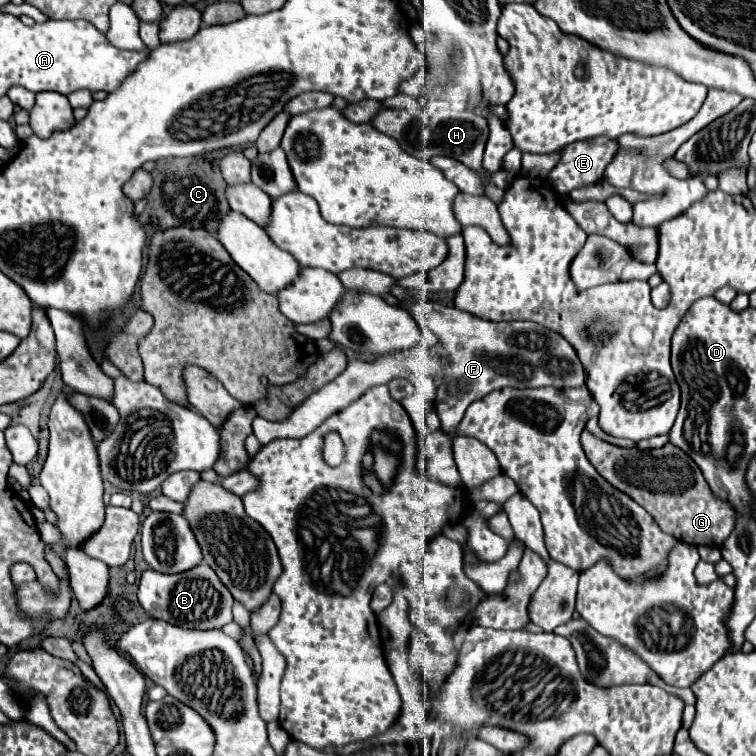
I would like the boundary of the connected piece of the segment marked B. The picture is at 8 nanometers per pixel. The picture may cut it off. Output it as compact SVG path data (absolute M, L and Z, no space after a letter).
M198 565L180 575L164 575L158 571L144 571L138 587L138 603L152 619L162 619L184 629L222 629L232 621L234 597L222 585L218 575L206 565Z

